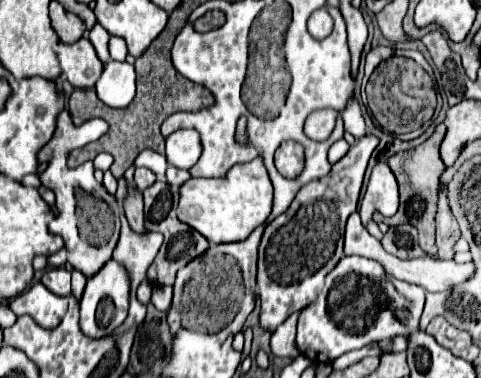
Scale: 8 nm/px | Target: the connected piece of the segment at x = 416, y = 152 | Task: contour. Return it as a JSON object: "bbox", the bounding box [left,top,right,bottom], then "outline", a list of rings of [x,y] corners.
{"bbox":[373,122,446,254],"outline":[[[440,122],[436,124],[432,136],[422,142],[420,146],[406,150],[406,152],[398,152],[394,156],[388,158],[388,166],[394,172],[398,184],[400,184],[400,208],[393,217],[383,218],[379,212],[375,212],[373,219],[376,223],[383,222],[389,227],[399,226],[410,222],[418,228],[420,232],[420,248],[428,254],[434,254],[436,242],[434,242],[434,214],[436,214],[436,200],[438,200],[438,186],[440,186],[440,174],[444,172],[444,164],[440,162],[440,138],[444,138],[444,130],[446,126]]]}

